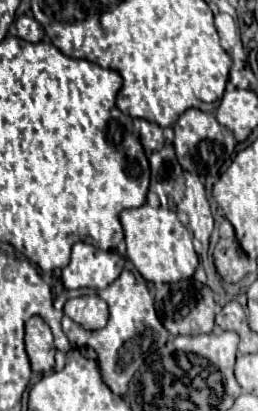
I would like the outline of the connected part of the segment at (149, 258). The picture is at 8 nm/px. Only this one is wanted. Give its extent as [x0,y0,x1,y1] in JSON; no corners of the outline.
[120,203,198,283]

